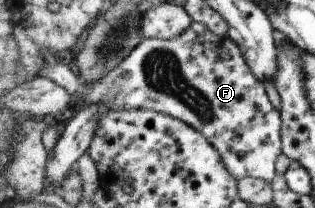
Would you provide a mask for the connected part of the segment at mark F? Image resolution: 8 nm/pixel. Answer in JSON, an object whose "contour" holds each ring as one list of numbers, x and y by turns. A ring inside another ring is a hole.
{"contour":[[192,21,183,34,175,38,143,39,141,44,121,61,117,68,104,74,99,80,89,82,82,78,74,65,65,65,58,60,57,65,42,67,41,77,53,79,64,86,76,99,87,105,97,105,107,109,157,111,189,122,201,131,205,138,220,151,221,158,229,172,237,180,247,177,272,181,276,175,276,162,282,150,282,114,273,108,265,84,253,74,252,67,244,57,240,42,229,36,215,34,203,23]]}

